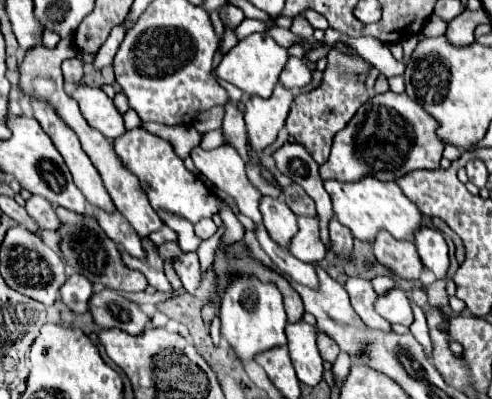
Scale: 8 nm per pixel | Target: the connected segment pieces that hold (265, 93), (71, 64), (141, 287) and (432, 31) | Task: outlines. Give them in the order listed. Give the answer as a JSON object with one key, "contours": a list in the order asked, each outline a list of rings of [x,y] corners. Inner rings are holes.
{"contours":[[[[253,33],[245,39],[241,39],[231,51],[227,51],[221,59],[221,63],[215,69],[215,75],[223,81],[229,81],[233,85],[237,85],[239,89],[243,89],[247,95],[259,95],[259,97],[269,97],[277,77],[287,61],[287,49],[277,45],[271,37],[263,35],[263,33]]],[[[77,58],[67,59],[62,63],[62,73],[66,82],[79,83],[84,75],[84,64]]],[[[55,207],[55,213],[61,221],[61,225],[57,229],[57,233],[61,237],[59,249],[61,249],[61,255],[63,255],[63,259],[69,267],[73,267],[79,275],[87,277],[91,283],[101,283],[101,285],[105,285],[107,289],[113,289],[113,291],[121,291],[121,293],[145,291],[145,287],[147,287],[145,275],[135,271],[135,269],[129,269],[123,263],[121,251],[105,235],[105,231],[101,229],[99,221],[93,215],[75,213],[75,211],[69,211],[65,207]]],[[[431,15],[425,25],[423,25],[423,35],[425,37],[437,37],[437,35],[443,35],[445,33],[445,27],[447,27],[447,21],[439,19],[437,15]]]]}

